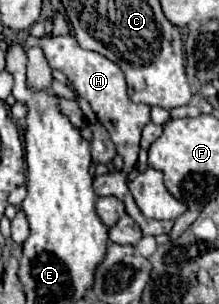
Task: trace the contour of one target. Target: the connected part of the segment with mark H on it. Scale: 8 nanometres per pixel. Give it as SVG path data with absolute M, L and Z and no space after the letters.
M67 34L67 36L45 36L41 38L39 44L47 56L47 62L51 68L61 70L73 84L73 88L79 92L79 96L83 96L97 120L101 120L101 124L109 130L111 140L117 148L117 154L123 158L123 172L129 174L137 162L139 156L139 140L141 140L141 130L143 126L151 120L149 116L149 106L147 104L135 104L131 102L131 98L127 96L127 86L125 86L125 78L123 72L117 64L113 64L111 60L107 60L105 56L91 52L91 50L83 50L79 48L77 40Z

